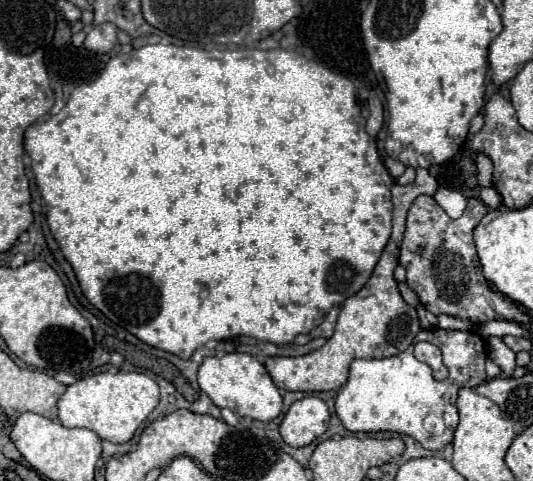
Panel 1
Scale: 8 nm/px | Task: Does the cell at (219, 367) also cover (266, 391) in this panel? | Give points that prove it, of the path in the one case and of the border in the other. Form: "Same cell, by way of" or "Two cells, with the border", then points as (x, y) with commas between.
Same cell, by way of (240, 375)

